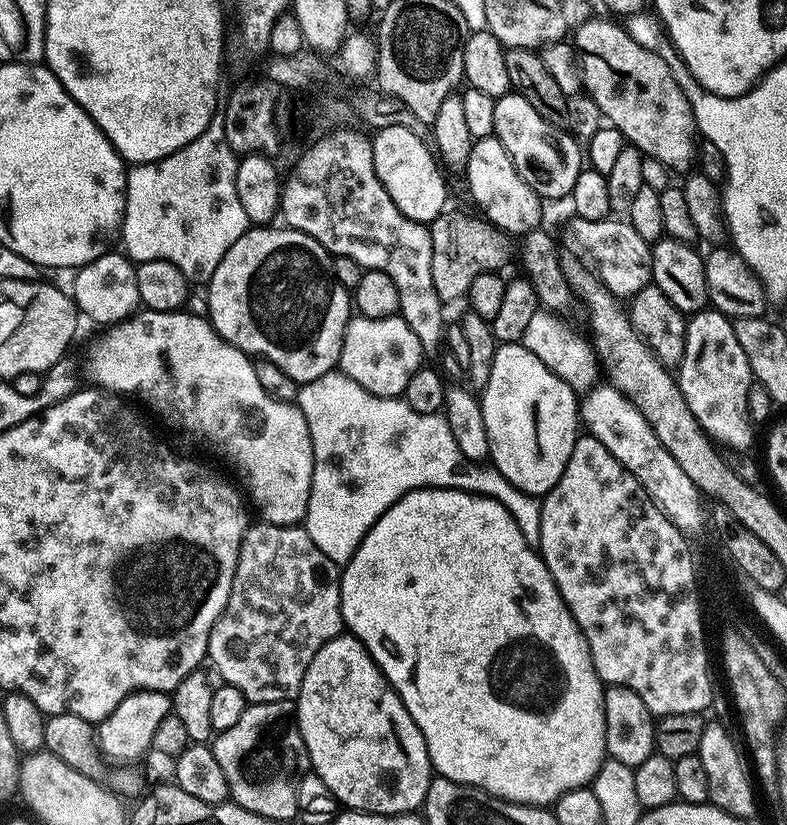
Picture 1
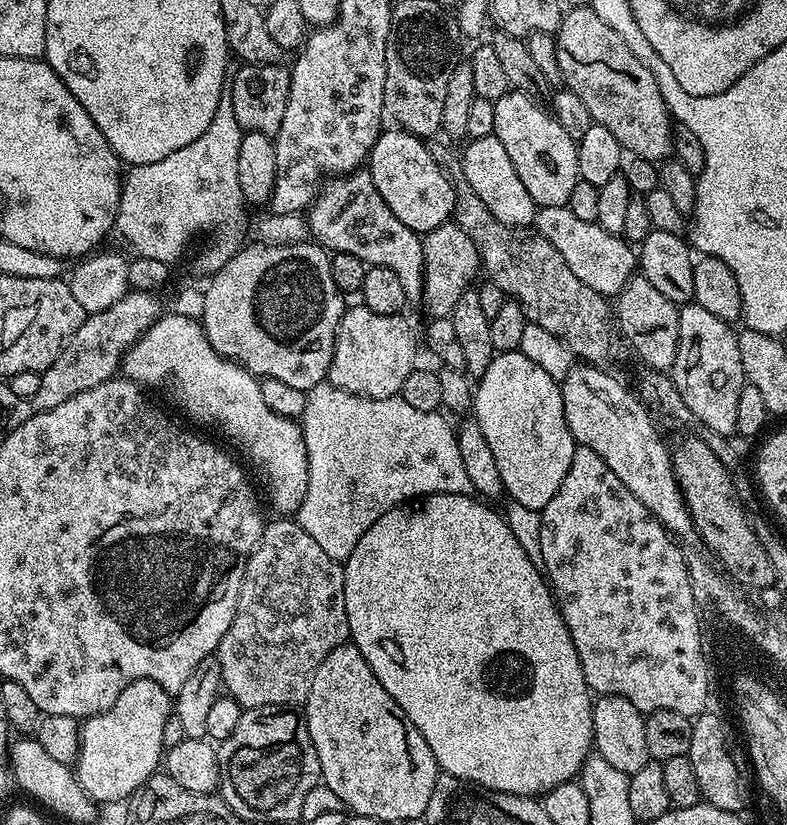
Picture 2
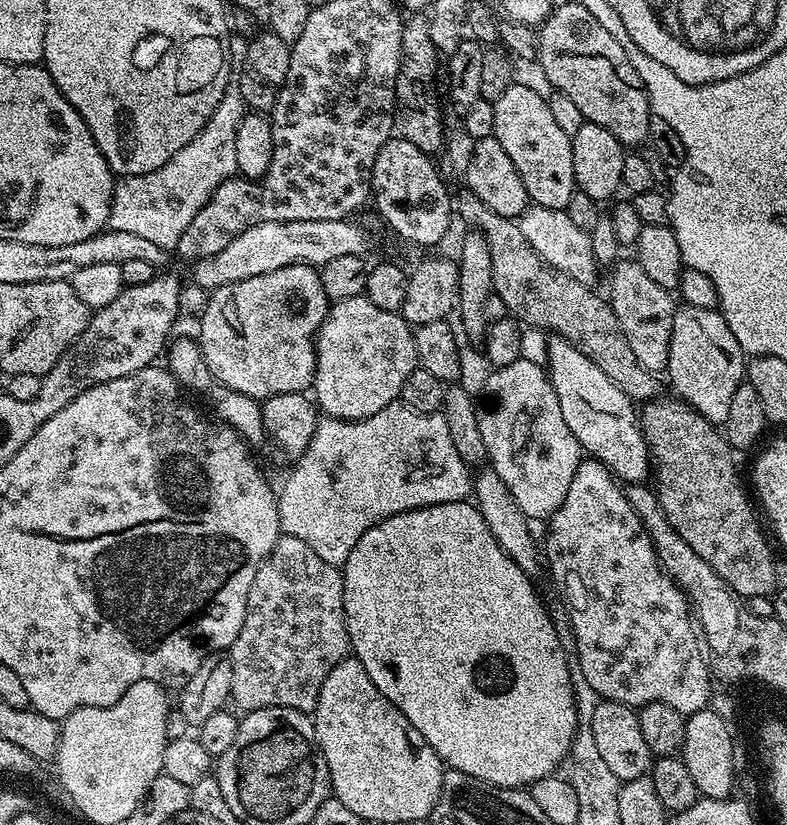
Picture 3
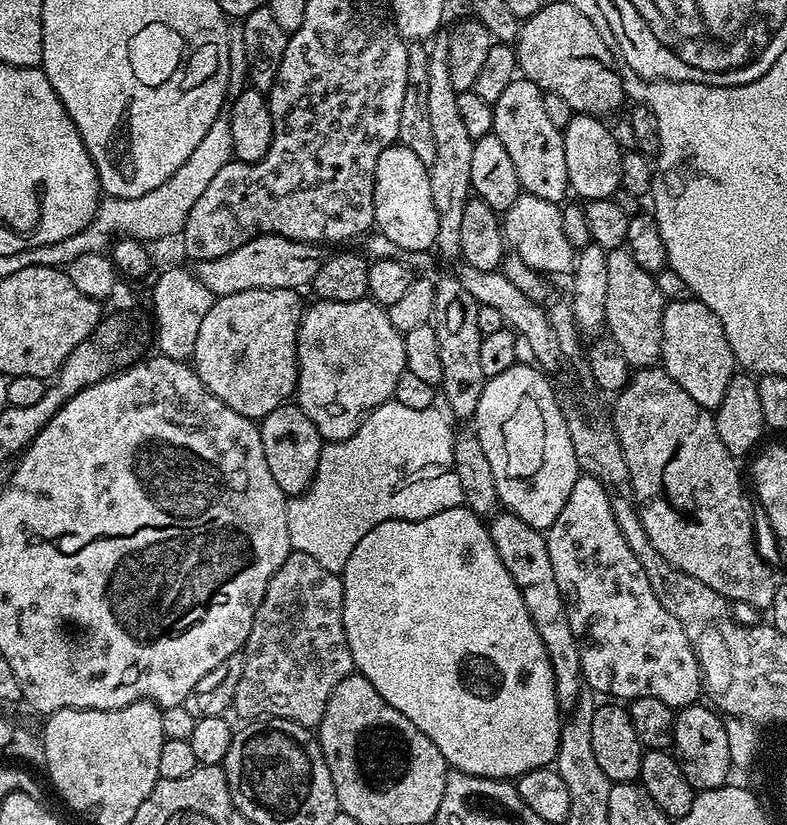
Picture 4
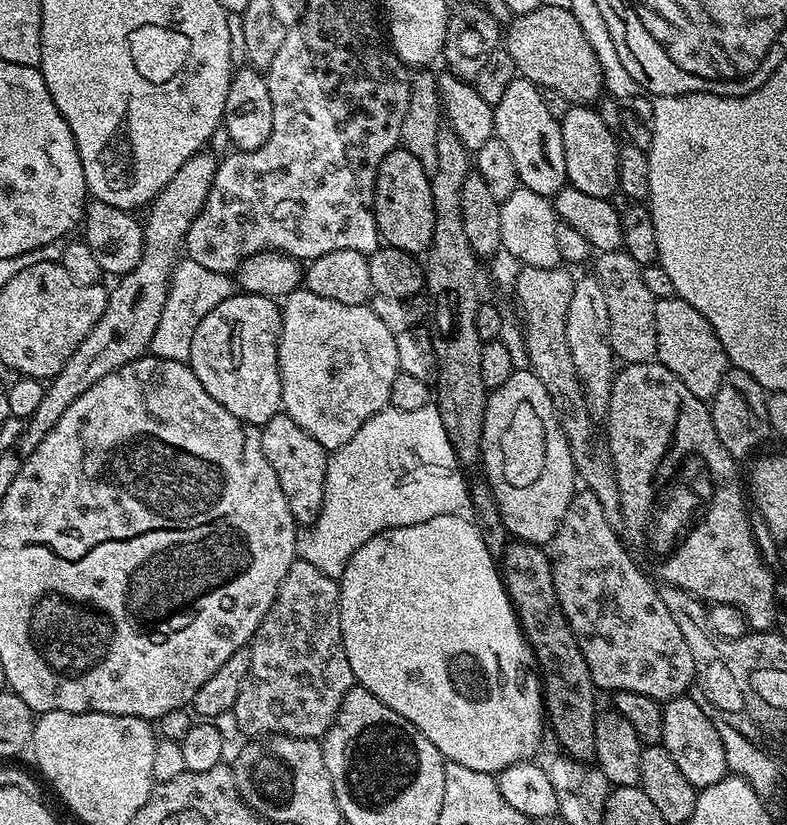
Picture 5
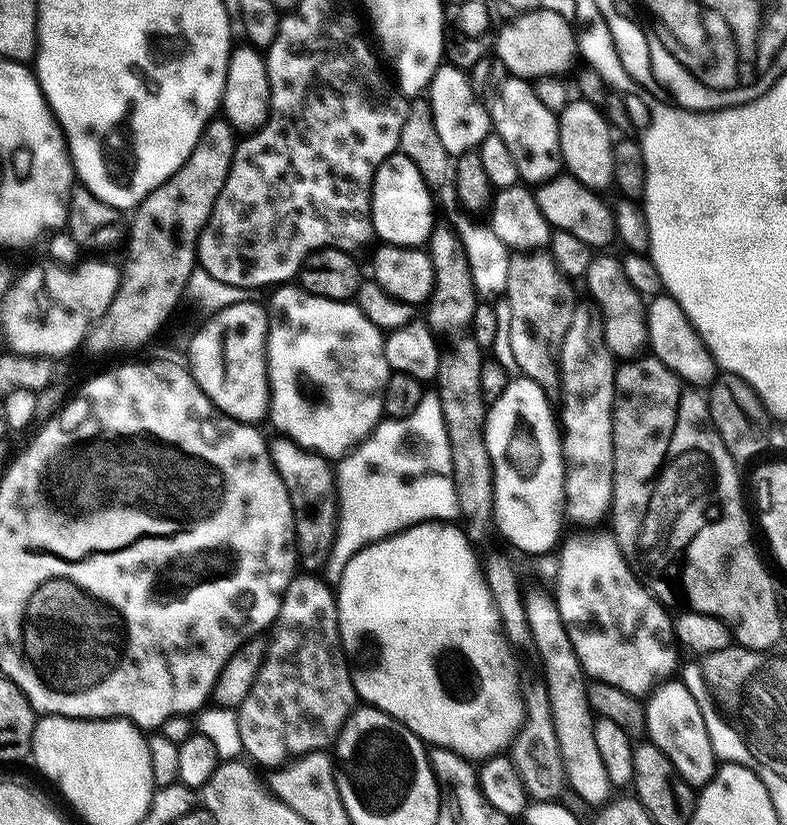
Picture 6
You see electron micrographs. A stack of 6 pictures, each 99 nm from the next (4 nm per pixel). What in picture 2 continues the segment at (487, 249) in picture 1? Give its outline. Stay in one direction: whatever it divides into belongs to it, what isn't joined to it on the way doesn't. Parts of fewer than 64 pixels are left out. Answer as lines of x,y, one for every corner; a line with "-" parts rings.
455,222
438,226
423,237
424,241
424,295
422,305
429,317
451,317
463,292
470,288
476,271
481,271
480,255
472,239

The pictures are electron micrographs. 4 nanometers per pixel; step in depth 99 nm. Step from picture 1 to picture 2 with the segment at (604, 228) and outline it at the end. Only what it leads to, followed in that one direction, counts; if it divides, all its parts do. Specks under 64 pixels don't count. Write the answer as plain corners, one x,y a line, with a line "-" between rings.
542,208
536,213
535,231
542,238
549,240
562,254
566,266
574,270
581,282
586,282
590,290
602,294
605,298
615,298
628,285
638,268
638,256
633,245
623,235
608,233
597,222
582,222
582,218
574,218
571,210
562,208

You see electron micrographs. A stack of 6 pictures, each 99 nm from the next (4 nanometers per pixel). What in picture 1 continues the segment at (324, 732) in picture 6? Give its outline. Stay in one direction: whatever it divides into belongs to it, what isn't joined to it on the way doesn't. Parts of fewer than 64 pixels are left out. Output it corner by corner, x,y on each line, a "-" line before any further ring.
249,523
238,550
238,566
234,570
234,582
230,586
230,598
208,639
207,659
212,660
219,679
230,686
238,686
249,704
295,701
300,694
302,678
318,650
335,636
345,631
340,617
338,592
319,576
335,577
338,566
310,538
303,526
290,524

